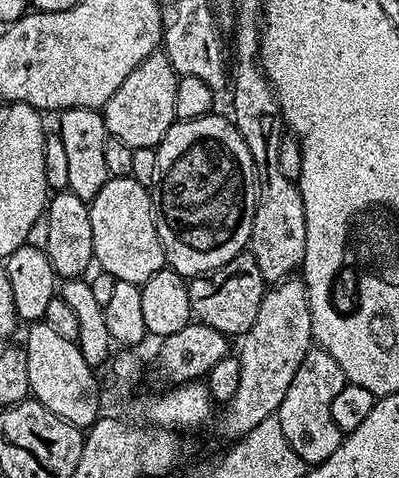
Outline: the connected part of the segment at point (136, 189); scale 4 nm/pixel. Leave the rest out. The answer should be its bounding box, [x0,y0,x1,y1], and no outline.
[89,176,166,286]

